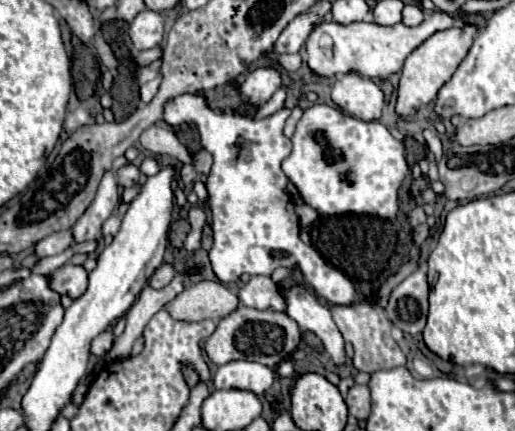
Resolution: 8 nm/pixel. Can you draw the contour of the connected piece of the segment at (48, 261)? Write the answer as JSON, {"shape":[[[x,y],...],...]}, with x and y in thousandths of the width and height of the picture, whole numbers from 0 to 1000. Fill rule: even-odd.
{"shape":[[[146,573],[134,578],[134,582],[126,582],[126,587],[118,587],[118,592],[107,592],[107,596],[83,596],[83,601],[64,619],[64,633],[87,638],[87,633],[95,633],[95,629],[103,629],[103,624],[126,615],[142,592],[146,592]]]}

